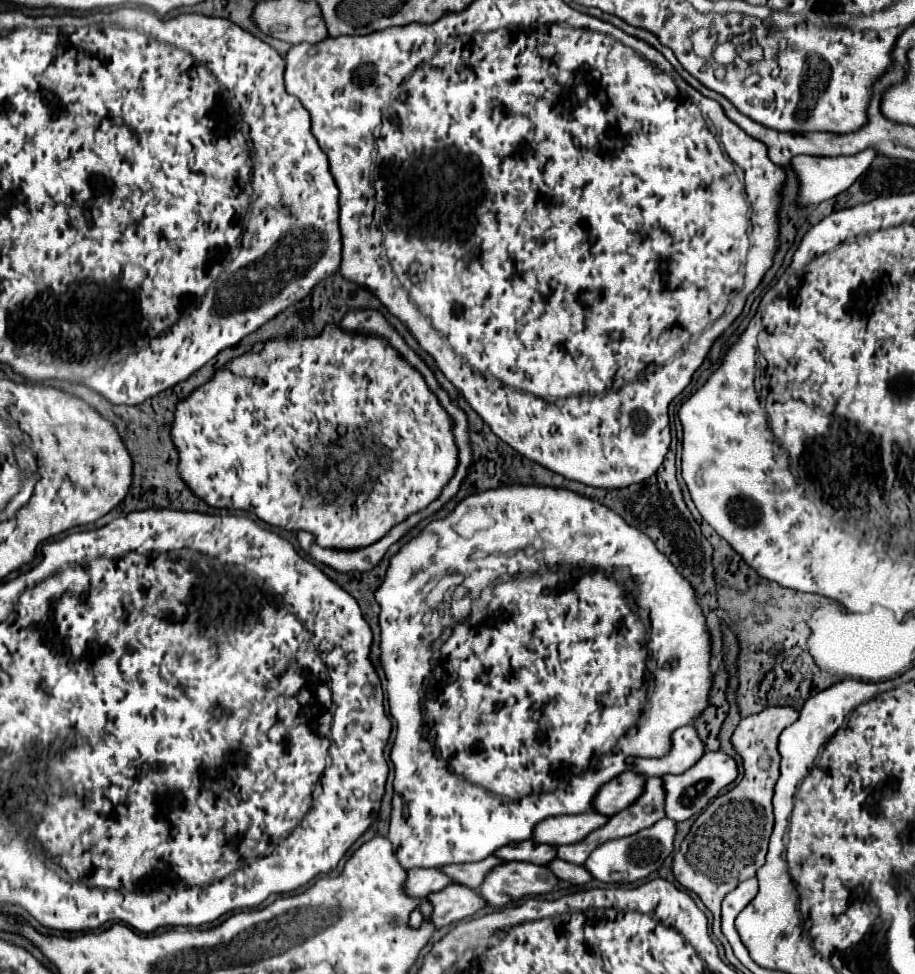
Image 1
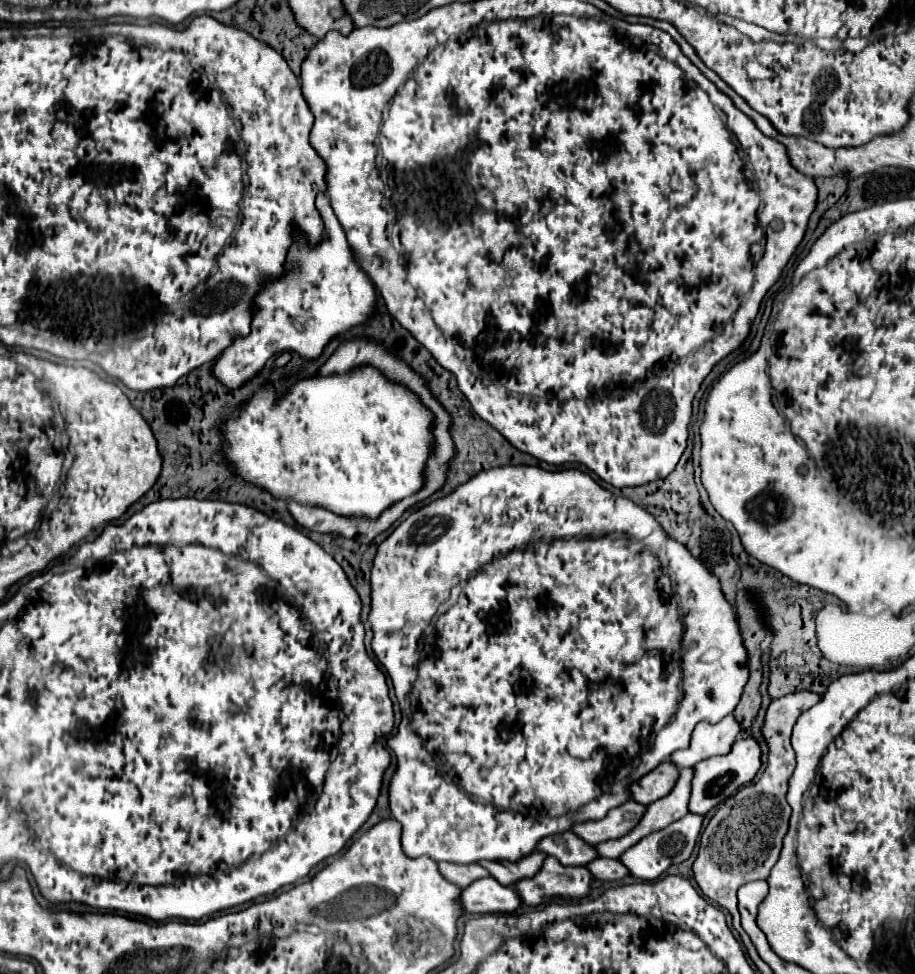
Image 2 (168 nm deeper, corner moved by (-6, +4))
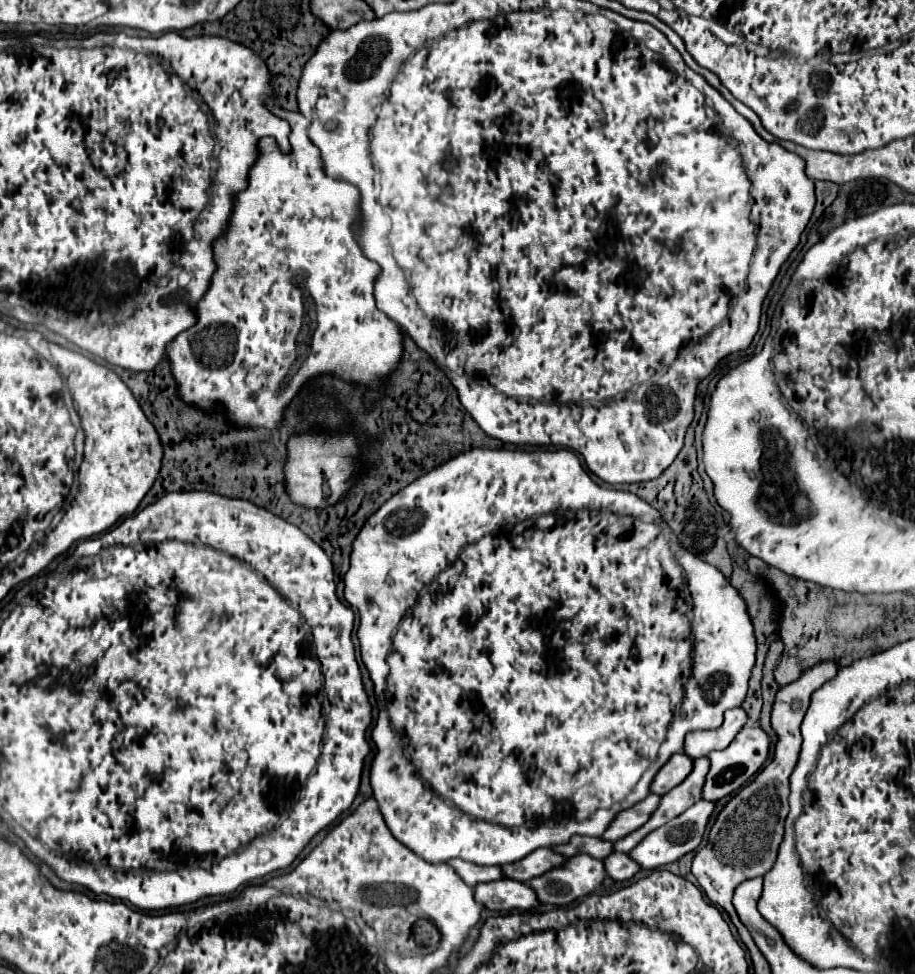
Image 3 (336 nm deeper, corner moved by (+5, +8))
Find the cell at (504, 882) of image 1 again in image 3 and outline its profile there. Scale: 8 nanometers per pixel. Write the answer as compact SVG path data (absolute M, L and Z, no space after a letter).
M585 854L567 858L565 864L533 878L529 886L541 904L567 906L575 900L589 896L605 878L603 862Z

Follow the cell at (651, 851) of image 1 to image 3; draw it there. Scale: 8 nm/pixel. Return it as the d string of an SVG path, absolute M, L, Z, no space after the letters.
M699 800L697 804L693 804L691 808L687 808L681 816L673 818L671 822L667 822L665 826L653 830L651 834L647 834L643 838L643 842L639 842L631 852L629 852L629 858L635 860L641 870L653 870L653 868L659 868L663 864L669 864L669 862L675 862L679 860L681 856L685 856L687 852L695 850L701 840L703 840L703 832L705 832L705 826L707 826L707 820L709 820L709 814L713 812L713 806L711 802L705 802L705 800Z

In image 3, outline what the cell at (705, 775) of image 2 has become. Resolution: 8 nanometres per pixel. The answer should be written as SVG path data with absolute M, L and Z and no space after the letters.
M747 724L735 736L735 740L731 742L729 748L719 750L719 752L711 752L707 756L709 758L709 772L705 776L701 798L703 800L709 800L709 802L715 802L715 800L721 800L721 798L737 792L763 766L763 762L767 760L767 754L769 754L769 738L767 738L767 734L759 726L749 726Z

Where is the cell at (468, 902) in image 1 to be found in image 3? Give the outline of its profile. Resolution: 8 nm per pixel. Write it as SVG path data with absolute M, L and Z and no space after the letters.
M495 880L477 884L475 888L475 900L483 904L487 910L495 912L509 912L509 910L531 910L537 906L537 898L533 896L533 890L515 880Z

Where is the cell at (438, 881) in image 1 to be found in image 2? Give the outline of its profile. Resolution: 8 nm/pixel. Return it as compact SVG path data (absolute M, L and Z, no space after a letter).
M440 862L440 872L460 888L470 886L474 880L486 878L488 870L484 870L480 864L452 864L452 862Z

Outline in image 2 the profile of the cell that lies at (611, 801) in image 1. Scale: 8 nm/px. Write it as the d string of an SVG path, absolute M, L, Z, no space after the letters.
M666 760L656 770L646 774L640 782L632 784L630 788L632 800L642 802L642 804L652 804L658 798L664 798L666 794L670 794L672 786L676 784L676 778L678 778L678 766Z

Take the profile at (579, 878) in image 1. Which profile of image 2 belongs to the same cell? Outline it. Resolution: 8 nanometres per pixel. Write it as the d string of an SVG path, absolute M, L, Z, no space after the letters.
M596 858L594 862L588 864L588 870L598 880L610 880L610 882L612 880L622 880L630 874L628 868L620 860L612 860L612 858Z

